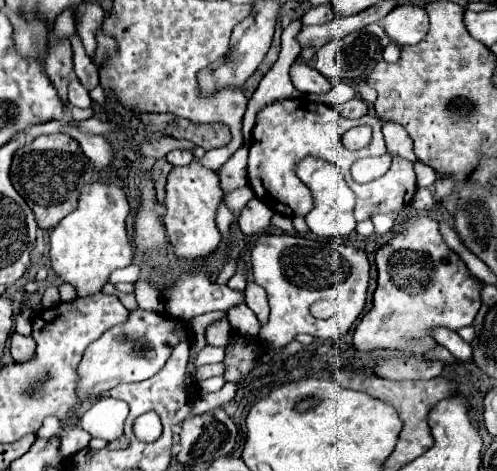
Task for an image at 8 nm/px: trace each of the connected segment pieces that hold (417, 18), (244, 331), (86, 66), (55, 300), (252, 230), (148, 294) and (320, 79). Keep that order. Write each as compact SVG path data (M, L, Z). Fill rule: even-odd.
M414 4L396 6L382 24L390 40L398 46L418 44L428 34L428 14L424 8Z
M240 304L240 306L232 308L232 310L228 312L228 320L230 320L232 330L234 330L238 336L244 336L244 338L258 338L260 324L258 324L254 312L252 312L246 304Z
M74 34L70 42L72 42L72 50L74 50L74 74L80 78L82 86L84 86L86 90L96 88L96 86L100 84L100 82L98 82L98 68L96 68L94 62L86 56L78 34Z
M50 286L46 288L44 296L42 296L42 302L44 302L44 308L54 308L56 304L60 304L60 292L56 286Z
M250 200L244 206L244 210L238 218L238 224L240 224L242 232L246 234L246 238L262 234L270 226L270 208L262 200Z
M138 280L136 284L136 302L142 310L152 310L152 312L158 312L158 314L164 314L164 302L162 302L162 296L160 292L154 288L154 284L146 282L146 280Z
M294 62L290 68L290 76L296 90L304 94L326 94L332 88L326 76L322 76L316 68L308 66L306 62Z

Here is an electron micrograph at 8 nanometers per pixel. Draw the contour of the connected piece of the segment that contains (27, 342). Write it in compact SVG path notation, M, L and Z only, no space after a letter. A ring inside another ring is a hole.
M14 334L12 340L10 340L10 352L12 352L12 358L16 362L32 360L32 356L36 352L36 340L34 338L26 338L22 334Z

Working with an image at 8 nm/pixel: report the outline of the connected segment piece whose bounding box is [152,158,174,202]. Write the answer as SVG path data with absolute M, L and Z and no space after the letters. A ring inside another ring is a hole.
M160 158L160 160L154 160L152 164L152 178L154 178L154 184L156 184L156 196L158 196L158 202L164 202L164 188L166 188L166 178L170 174L174 166L168 164L166 158Z

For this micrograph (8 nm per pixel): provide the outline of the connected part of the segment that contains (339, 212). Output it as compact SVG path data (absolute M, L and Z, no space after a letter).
M314 158L302 160L296 168L296 174L310 188L314 198L314 208L308 212L308 216L304 216L308 228L316 236L348 236L356 228L356 220L354 220L356 196L346 186L346 180L342 178L342 174L336 168L332 168L330 162L314 160Z

